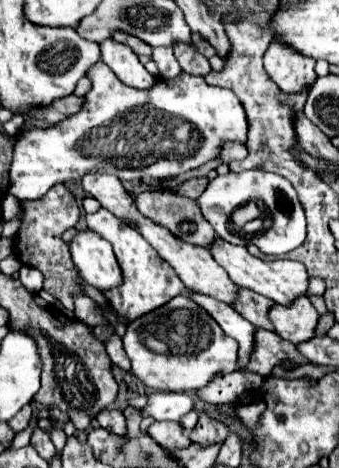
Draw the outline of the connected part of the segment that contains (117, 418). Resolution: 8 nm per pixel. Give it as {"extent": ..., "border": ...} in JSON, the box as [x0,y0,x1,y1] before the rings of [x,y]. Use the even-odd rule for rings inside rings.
{"extent":[94,411,126,435],"border":[[[100,411],[94,419],[100,423],[100,427],[104,427],[116,435],[126,433],[126,419],[124,419],[122,411]]]}

